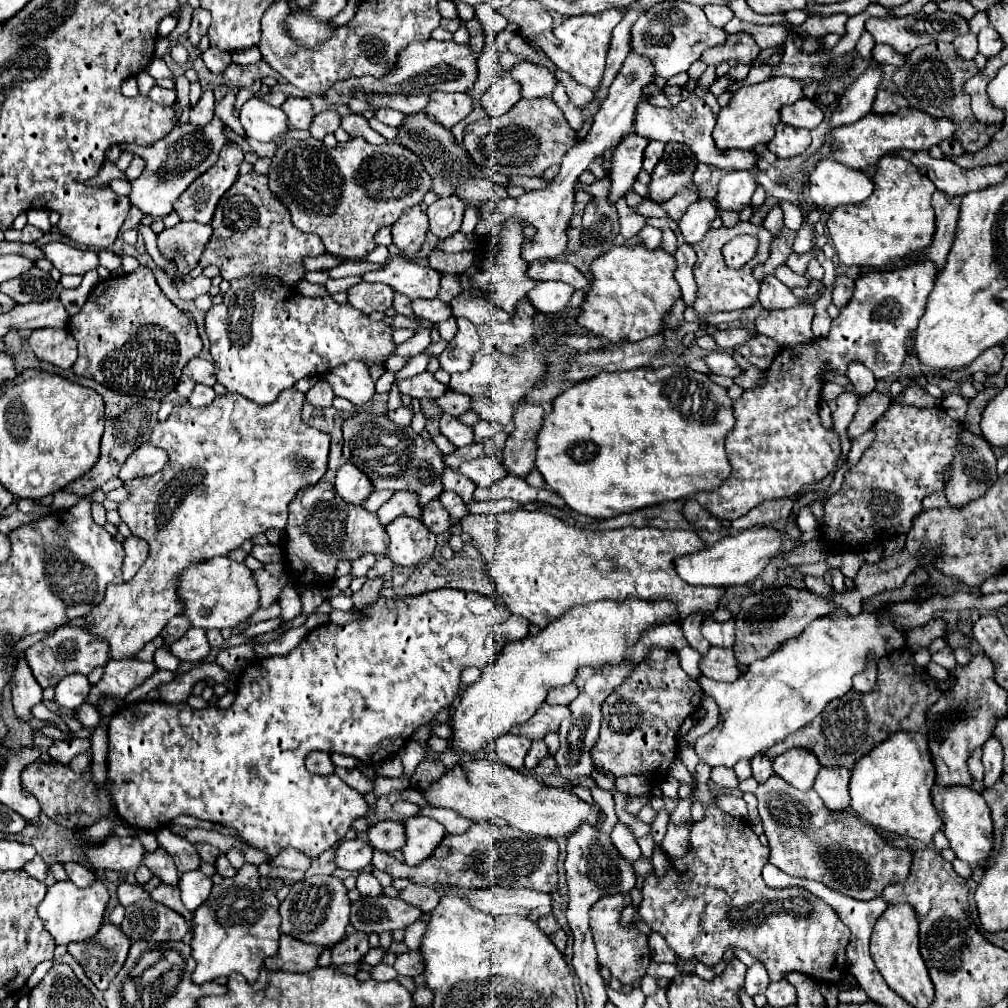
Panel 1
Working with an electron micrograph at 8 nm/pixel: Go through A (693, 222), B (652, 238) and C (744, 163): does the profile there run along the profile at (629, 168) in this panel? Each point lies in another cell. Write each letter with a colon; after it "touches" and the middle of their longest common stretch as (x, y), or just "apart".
A: apart
B: apart
C: touches (642, 135)

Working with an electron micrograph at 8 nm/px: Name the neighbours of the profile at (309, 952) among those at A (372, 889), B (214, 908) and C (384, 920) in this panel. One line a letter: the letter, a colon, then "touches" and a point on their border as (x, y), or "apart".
A: apart
B: touches (275, 953)
C: apart

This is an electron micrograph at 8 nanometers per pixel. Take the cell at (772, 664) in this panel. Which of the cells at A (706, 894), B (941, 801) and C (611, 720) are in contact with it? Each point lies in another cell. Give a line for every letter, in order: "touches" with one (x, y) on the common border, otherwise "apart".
A: touches (706, 763)
B: apart
C: touches (700, 687)

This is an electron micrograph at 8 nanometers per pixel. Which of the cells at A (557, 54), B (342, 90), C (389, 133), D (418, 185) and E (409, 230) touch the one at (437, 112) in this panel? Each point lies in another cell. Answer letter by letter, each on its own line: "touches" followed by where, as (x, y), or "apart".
A: apart
B: touches (439, 90)
C: apart
D: apart
E: apart

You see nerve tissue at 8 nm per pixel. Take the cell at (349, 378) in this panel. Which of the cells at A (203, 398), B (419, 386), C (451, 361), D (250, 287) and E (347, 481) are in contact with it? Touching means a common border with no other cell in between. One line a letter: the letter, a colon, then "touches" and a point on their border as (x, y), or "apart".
A: apart
B: apart
C: apart
D: touches (344, 363)
E: apart

